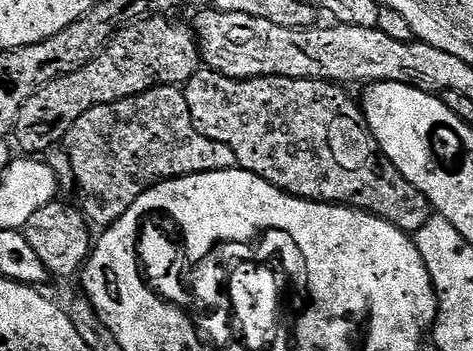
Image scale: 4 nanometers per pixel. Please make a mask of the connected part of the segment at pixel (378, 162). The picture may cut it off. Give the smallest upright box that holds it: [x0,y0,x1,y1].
[182,68,434,232]

